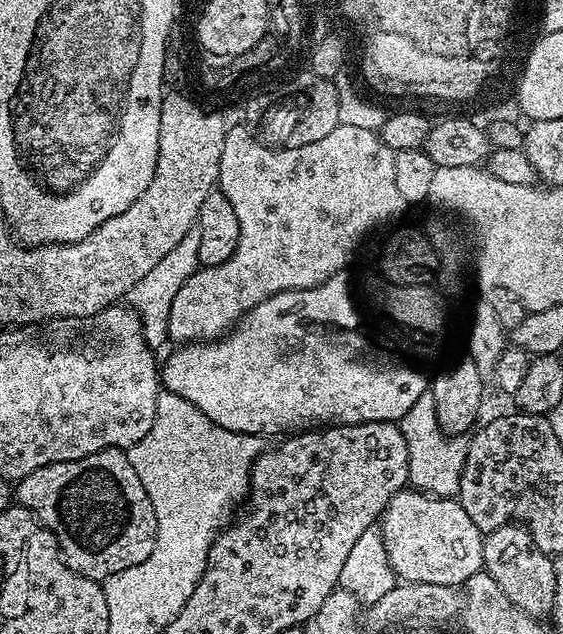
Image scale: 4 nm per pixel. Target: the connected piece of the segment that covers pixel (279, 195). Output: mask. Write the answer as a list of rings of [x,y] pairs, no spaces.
[[[231,125],[224,136],[224,152],[220,152],[220,172],[218,173],[217,189],[228,196],[236,211],[236,220],[240,220],[240,240],[236,244],[236,252],[224,260],[224,264],[215,266],[204,266],[195,271],[188,280],[180,287],[180,292],[172,299],[171,314],[168,316],[167,332],[175,343],[185,344],[187,342],[208,342],[215,338],[223,337],[234,329],[240,319],[256,304],[268,300],[268,296],[276,296],[276,292],[288,292],[289,290],[307,290],[308,288],[328,280],[333,274],[343,273],[346,266],[358,254],[358,249],[377,232],[381,226],[386,226],[394,217],[401,215],[404,210],[404,203],[396,188],[396,164],[394,163],[394,151],[384,144],[381,133],[369,130],[368,128],[344,127],[338,125],[328,132],[321,140],[315,140],[313,144],[303,146],[283,145],[281,148],[266,146],[259,142],[257,137],[245,125]]]

